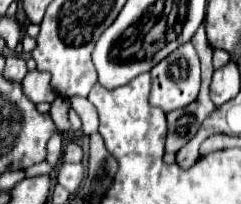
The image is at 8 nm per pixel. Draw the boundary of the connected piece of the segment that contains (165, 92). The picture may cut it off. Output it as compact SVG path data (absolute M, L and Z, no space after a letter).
M191 43L181 45L151 69L153 89L149 101L163 111L187 107L197 99L201 85L199 57Z

